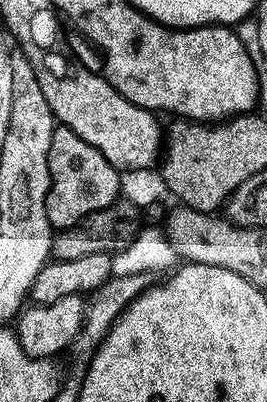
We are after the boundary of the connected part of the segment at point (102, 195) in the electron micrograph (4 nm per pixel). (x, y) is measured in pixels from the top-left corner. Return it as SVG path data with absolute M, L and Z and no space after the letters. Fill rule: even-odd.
M54 128L49 152L49 194L47 219L54 230L68 231L80 226L81 220L118 200L121 192L121 173L91 143L79 139L75 131Z

